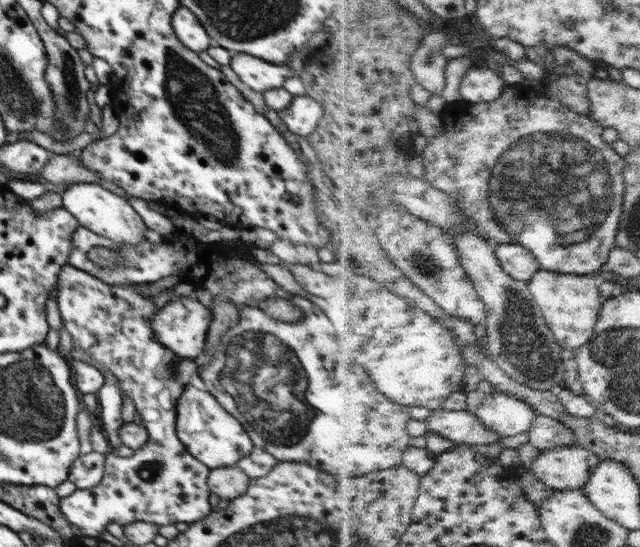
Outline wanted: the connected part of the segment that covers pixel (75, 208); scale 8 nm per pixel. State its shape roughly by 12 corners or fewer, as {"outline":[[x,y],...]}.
{"outline":[[74,183],[62,207],[117,248],[147,239],[130,202],[98,183]]}

